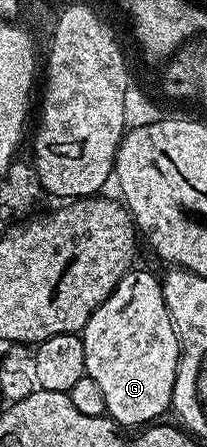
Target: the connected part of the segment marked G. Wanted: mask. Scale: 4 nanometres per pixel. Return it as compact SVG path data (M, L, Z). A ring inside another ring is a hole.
M135 267L123 275L120 283L116 283L112 295L108 295L108 299L104 299L100 307L96 307L80 336L84 343L86 376L96 379L96 384L104 395L106 413L118 426L149 426L161 418L158 416L165 409L171 408L180 350L178 332L174 330L174 324L168 315L168 307L162 294L162 282L157 276L154 278L148 270L141 267Z

